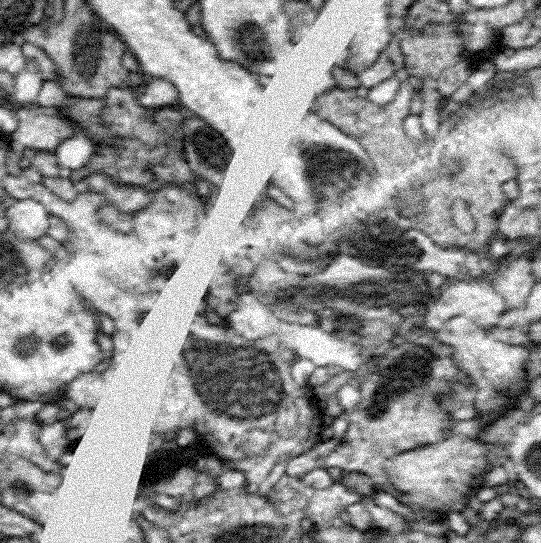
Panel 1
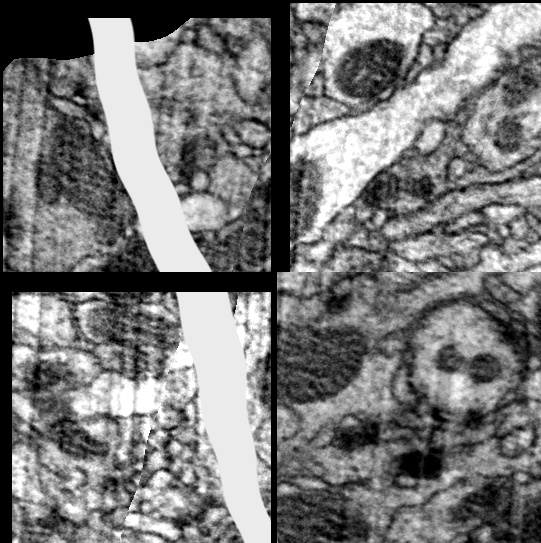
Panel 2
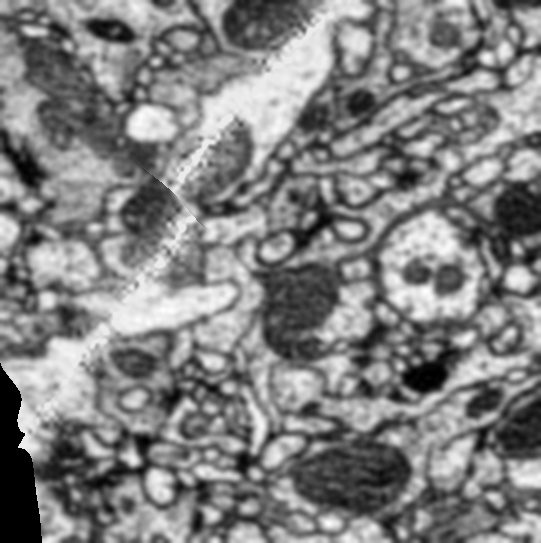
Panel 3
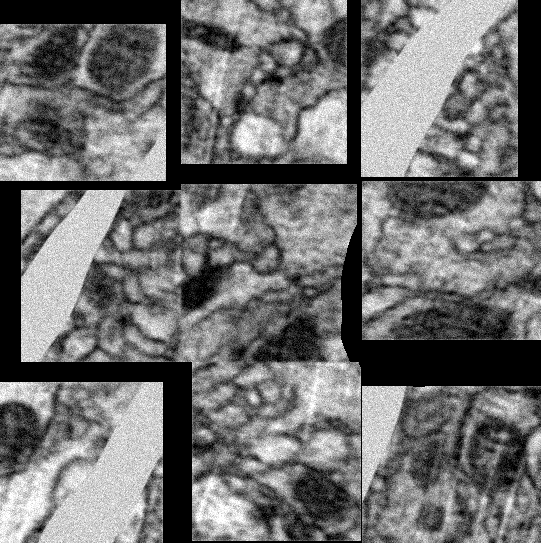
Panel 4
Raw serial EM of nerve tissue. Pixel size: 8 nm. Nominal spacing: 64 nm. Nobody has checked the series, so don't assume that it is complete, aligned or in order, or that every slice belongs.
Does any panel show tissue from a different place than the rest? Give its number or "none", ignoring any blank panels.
none

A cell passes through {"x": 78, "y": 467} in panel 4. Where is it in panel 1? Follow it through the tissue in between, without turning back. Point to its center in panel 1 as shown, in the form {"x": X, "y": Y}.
{"x": 159, "y": 94}

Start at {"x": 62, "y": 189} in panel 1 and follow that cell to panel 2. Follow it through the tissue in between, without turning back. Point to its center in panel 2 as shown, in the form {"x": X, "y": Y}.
{"x": 512, "y": 246}

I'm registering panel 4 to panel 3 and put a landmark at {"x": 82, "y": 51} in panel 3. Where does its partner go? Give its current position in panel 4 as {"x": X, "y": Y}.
{"x": 191, "y": 58}

